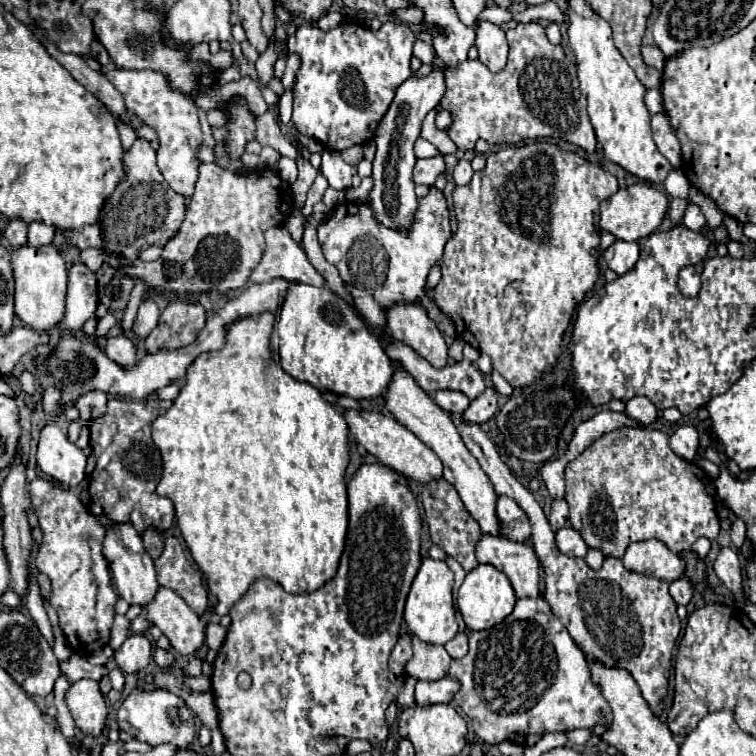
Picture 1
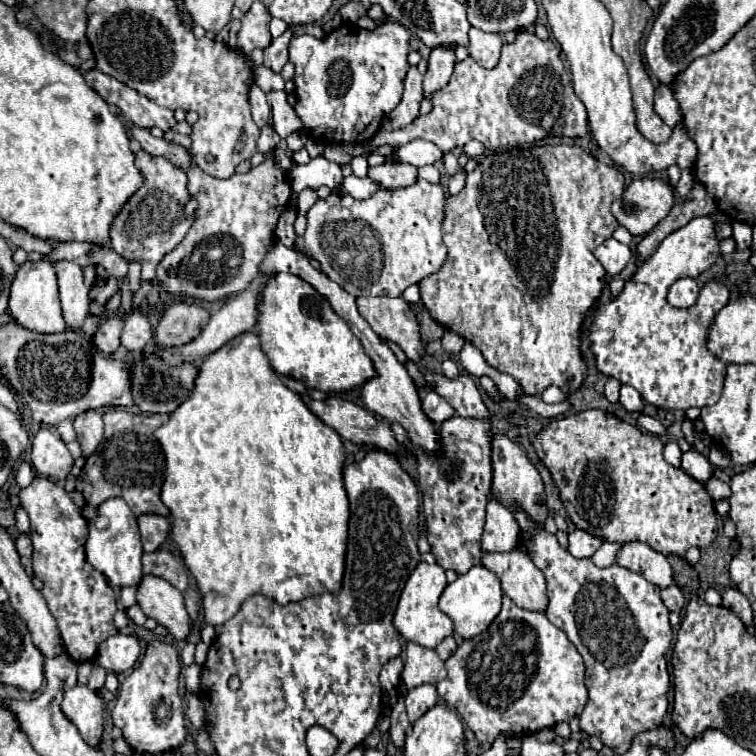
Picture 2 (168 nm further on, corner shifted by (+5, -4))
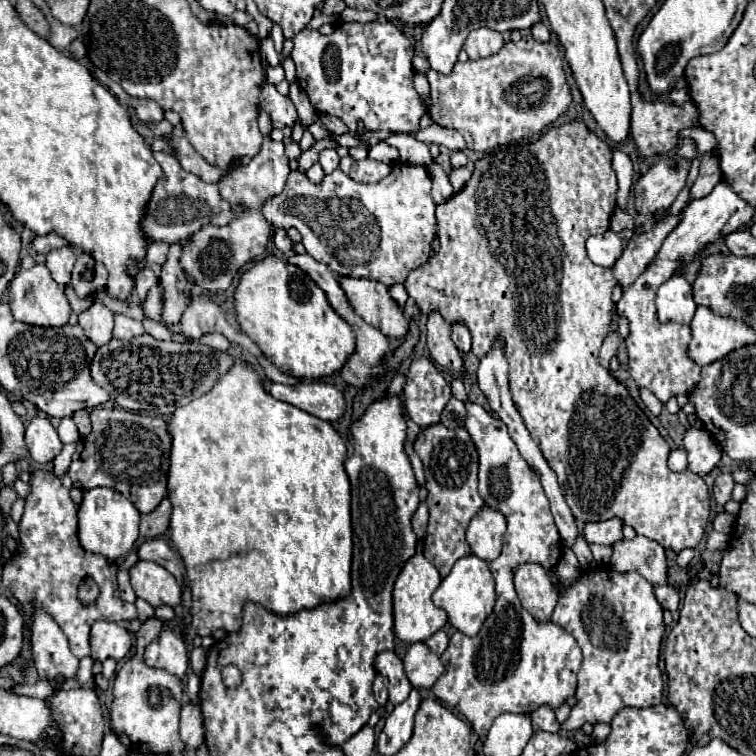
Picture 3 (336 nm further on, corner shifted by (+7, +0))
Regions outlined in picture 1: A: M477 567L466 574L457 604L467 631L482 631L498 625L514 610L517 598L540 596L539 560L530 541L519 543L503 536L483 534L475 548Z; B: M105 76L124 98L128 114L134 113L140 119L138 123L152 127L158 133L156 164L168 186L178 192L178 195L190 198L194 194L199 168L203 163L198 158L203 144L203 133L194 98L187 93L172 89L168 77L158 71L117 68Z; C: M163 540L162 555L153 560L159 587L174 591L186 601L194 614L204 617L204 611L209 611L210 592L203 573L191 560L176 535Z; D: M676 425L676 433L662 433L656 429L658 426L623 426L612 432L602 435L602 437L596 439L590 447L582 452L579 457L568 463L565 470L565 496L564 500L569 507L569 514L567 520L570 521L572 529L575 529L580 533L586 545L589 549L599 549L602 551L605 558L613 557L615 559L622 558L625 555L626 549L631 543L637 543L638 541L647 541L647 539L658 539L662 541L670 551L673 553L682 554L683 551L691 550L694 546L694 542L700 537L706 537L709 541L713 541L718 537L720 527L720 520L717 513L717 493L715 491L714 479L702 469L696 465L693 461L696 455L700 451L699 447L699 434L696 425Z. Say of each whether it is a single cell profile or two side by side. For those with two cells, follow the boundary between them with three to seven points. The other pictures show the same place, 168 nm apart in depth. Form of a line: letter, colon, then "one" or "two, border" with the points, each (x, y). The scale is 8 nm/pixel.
A: two, border (479, 564), (489, 563), (499, 569), (509, 580), (517, 597)
B: one
C: one
D: two, border (670, 433), (668, 436), (669, 446), (680, 457), (692, 462)

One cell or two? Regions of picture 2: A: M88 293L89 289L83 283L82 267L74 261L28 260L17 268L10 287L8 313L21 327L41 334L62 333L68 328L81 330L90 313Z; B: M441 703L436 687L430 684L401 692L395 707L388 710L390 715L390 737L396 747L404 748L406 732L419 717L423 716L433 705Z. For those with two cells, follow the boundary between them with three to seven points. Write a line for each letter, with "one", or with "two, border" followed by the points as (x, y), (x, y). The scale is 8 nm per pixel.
A: two, border (54, 262), (53, 268), (56, 275), (61, 314), (68, 327)
B: two, border (404, 692), (403, 702), (410, 725)

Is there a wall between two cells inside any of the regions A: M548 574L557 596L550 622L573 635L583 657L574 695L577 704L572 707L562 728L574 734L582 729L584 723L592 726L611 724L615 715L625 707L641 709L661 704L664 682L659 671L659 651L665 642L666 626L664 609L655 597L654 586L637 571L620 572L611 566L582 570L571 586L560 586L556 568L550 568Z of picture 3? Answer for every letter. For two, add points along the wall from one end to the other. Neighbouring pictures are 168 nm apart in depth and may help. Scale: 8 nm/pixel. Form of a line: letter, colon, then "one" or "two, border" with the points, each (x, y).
A: one

